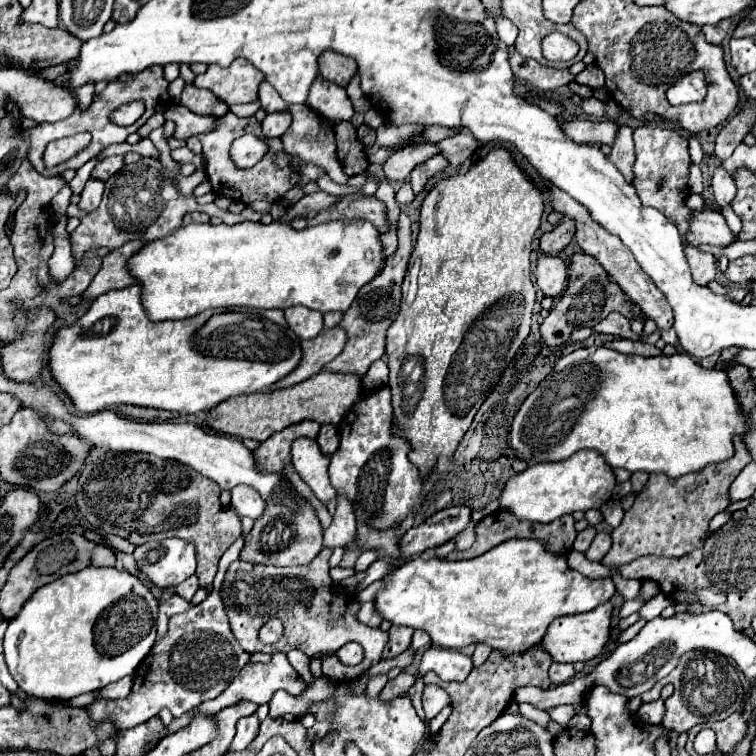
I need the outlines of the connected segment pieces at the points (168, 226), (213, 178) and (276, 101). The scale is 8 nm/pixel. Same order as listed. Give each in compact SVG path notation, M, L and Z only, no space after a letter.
M142 158L136 164L130 164L122 170L118 170L112 178L106 180L104 198L102 198L102 204L98 206L98 210L84 216L80 220L80 226L71 234L72 251L77 251L77 253L72 253L75 264L78 265L82 255L91 248L116 250L120 244L130 242L130 240L150 242L150 240L162 238L182 226L182 216L186 212L204 212L209 217L221 218L226 224L243 221L260 222L260 218L264 214L272 214L272 218L278 222L278 218L286 212L286 208L282 204L272 204L264 212L258 212L248 206L240 214L230 214L229 211L218 208L214 203L209 203L205 207L196 204L196 198L192 192L204 180L206 180L204 170L196 170L192 176L172 174L158 160L152 160L152 158Z
M228 112L222 118L216 118L214 128L210 132L198 134L198 140L202 142L202 154L206 158L206 174L212 184L214 194L218 196L228 196L232 200L240 200L244 204L252 204L256 200L268 200L268 202L278 202L284 198L284 194L294 188L300 180L300 172L292 166L292 158L284 152L282 140L280 138L270 138L270 152L254 166L248 170L240 170L232 158L230 158L230 146L236 138L240 138L246 132L258 134L258 122L256 118L238 118L236 114Z
M262 82L262 84L260 84L260 88L258 88L258 100L260 100L262 108L264 108L268 114L288 110L288 104L280 98L280 94L276 94L276 90L274 90L268 82Z

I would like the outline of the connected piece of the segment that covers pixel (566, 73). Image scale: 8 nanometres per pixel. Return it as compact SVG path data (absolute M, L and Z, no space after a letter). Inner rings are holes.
M516 50L510 52L510 62L512 62L512 70L518 82L528 82L532 88L540 88L542 92L568 86L576 78L568 68L556 70L556 68L542 66L532 58L522 58Z

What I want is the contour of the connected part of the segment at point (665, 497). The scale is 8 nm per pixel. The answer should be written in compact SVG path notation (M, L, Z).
M740 436L732 438L734 456L728 462L706 466L696 474L686 474L680 478L668 478L664 474L650 474L648 484L636 496L632 508L624 514L624 520L618 528L612 530L612 548L602 558L604 566L622 566L644 554L634 552L674 552L664 556L680 556L688 554L704 544L710 520L728 508L728 488L742 472L746 464L750 464L750 454Z

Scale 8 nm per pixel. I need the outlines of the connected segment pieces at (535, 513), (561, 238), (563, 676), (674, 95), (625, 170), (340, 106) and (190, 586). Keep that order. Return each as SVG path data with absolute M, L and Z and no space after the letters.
M582 450L582 452L576 452L574 456L570 456L568 460L560 460L554 464L534 464L534 466L528 466L524 472L512 476L500 494L500 508L514 514L518 520L552 522L564 514L600 508L606 500L610 500L614 486L616 486L616 480L614 480L612 468L604 462L604 458L600 458L600 454L596 454L596 450Z
M562 222L554 230L542 234L540 248L544 254L558 254L562 252L574 238L574 222Z
M552 662L550 666L550 680L552 684L562 684L562 682L568 682L570 678L576 676L576 670L572 664L558 664L558 662Z
M696 70L692 74L686 74L676 84L668 88L668 100L670 104L688 104L688 102L700 102L706 96L706 78L704 72Z
M618 124L618 132L612 144L612 152L610 152L610 162L616 164L616 168L628 178L628 182L632 182L632 162L634 162L634 144L632 144L632 128Z
M320 76L312 84L306 104L318 114L322 114L324 118L328 118L332 124L350 122L356 114L346 90L334 82L322 80Z
M192 574L190 578L186 578L184 582L180 582L180 584L176 586L176 594L182 596L184 600L192 600L192 596L196 594L198 588L200 588L200 586L198 586L198 576Z

